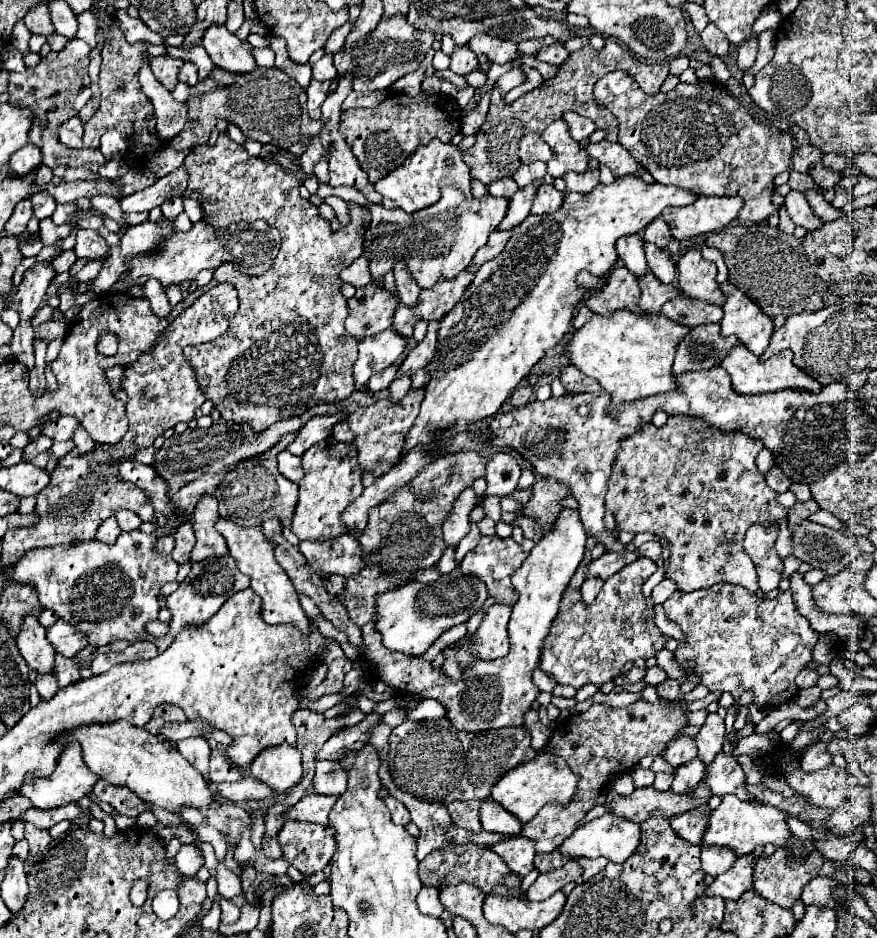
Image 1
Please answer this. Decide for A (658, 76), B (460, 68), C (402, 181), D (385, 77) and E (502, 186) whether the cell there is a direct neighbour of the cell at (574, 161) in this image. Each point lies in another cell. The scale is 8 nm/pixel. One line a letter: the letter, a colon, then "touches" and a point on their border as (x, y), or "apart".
A: touches (549, 124)
B: apart
C: apart
D: apart
E: apart

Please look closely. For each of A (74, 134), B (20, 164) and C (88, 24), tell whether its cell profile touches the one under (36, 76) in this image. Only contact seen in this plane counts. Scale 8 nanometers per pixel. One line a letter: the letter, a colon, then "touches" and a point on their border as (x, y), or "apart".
A: touches (61, 141)
B: touches (39, 150)
C: touches (84, 41)

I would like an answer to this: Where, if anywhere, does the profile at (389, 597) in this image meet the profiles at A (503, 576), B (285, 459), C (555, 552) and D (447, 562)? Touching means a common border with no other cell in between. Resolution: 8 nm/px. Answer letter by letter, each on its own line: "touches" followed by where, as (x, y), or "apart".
A: touches (476, 577)
B: apart
C: touches (387, 647)
D: touches (449, 572)

